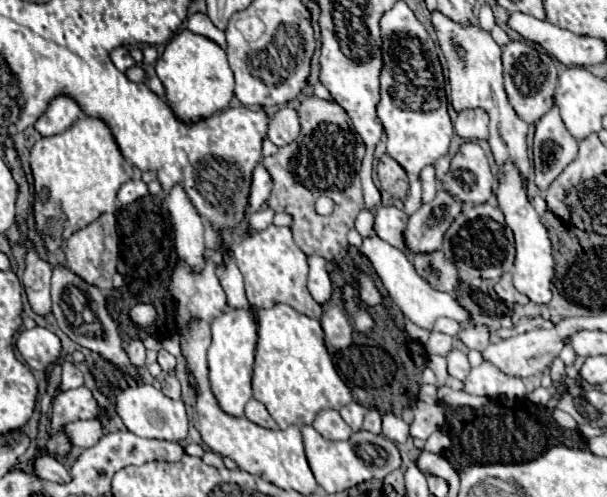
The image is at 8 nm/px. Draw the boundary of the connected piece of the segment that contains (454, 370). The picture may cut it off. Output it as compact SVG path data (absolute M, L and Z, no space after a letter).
M453 350L446 357L446 361L449 375L464 381L471 370L466 353Z

